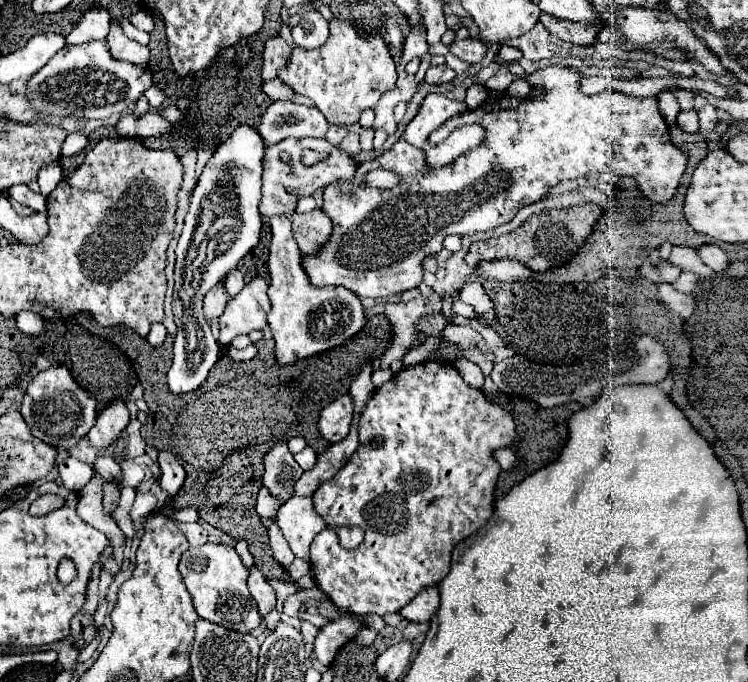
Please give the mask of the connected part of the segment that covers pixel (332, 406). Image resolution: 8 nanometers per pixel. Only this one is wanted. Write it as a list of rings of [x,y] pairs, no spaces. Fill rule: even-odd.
[[[348,394],[336,398],[330,402],[322,412],[318,420],[318,430],[328,442],[342,442],[346,440],[352,424],[352,410],[354,404]]]

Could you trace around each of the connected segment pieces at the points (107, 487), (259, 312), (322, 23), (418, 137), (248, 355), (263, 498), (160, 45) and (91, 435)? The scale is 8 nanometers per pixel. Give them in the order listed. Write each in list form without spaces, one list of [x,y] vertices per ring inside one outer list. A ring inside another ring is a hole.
[[[111,482],[103,485],[103,507],[104,511],[111,515],[116,509],[120,499],[120,488]]]
[[[254,278],[248,282],[242,292],[226,304],[224,314],[220,316],[220,338],[222,346],[228,346],[230,340],[238,334],[250,334],[252,330],[262,330],[266,316],[270,312],[268,300],[268,282],[262,278]]]
[[[308,12],[302,20],[292,28],[294,44],[300,48],[318,48],[328,40],[328,22],[320,12]]]
[[[428,92],[426,98],[422,100],[418,114],[404,128],[404,140],[408,140],[410,144],[414,144],[418,148],[424,148],[424,152],[428,152],[430,132],[436,130],[448,118],[462,114],[462,112],[466,112],[464,104],[456,104],[456,102],[452,102],[450,98],[446,98],[438,92]]]
[[[250,344],[248,348],[244,350],[234,350],[234,348],[228,348],[228,356],[234,360],[234,362],[246,362],[246,360],[252,360],[256,356],[256,346]]]
[[[262,488],[262,490],[258,492],[256,512],[258,512],[260,518],[268,518],[268,520],[272,520],[272,518],[276,518],[276,512],[278,512],[278,508],[280,508],[282,504],[284,504],[284,502],[274,500],[274,496],[270,496],[270,492],[268,492],[266,488]]]
[[[270,8],[266,10],[266,22],[264,28],[260,28],[258,34],[240,40],[238,44],[222,50],[218,54],[218,60],[196,74],[190,74],[186,78],[180,78],[168,58],[168,48],[166,48],[166,34],[164,34],[164,22],[156,14],[156,28],[152,30],[152,42],[150,42],[150,62],[148,68],[154,76],[154,84],[164,92],[166,100],[160,106],[160,110],[176,106],[180,98],[190,100],[190,108],[184,110],[184,118],[178,126],[172,126],[166,136],[154,136],[154,138],[140,138],[140,142],[148,148],[162,148],[162,150],[172,150],[176,156],[182,156],[184,152],[196,148],[210,148],[214,150],[220,140],[226,140],[238,126],[242,124],[252,124],[258,126],[258,120],[262,118],[262,112],[274,102],[264,90],[262,90],[262,48],[268,38],[278,36],[278,32],[270,32]]]
[[[114,400],[106,410],[102,410],[96,418],[96,424],[88,432],[88,440],[94,448],[106,450],[118,442],[124,428],[130,424],[128,408],[122,400]]]

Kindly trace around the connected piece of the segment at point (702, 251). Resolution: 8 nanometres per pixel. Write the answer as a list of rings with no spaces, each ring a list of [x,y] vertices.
[[[704,244],[698,248],[698,256],[704,260],[706,266],[710,266],[716,274],[722,274],[728,266],[728,258],[726,258],[726,252],[722,252],[717,245]]]

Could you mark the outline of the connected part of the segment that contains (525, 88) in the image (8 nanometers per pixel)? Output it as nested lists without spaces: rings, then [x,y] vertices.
[[[520,78],[520,80],[514,80],[514,82],[508,86],[506,92],[508,92],[510,96],[516,96],[516,98],[518,98],[518,96],[520,96],[520,98],[528,98],[528,96],[530,96],[530,90],[532,90],[530,84],[528,84],[524,78]]]

